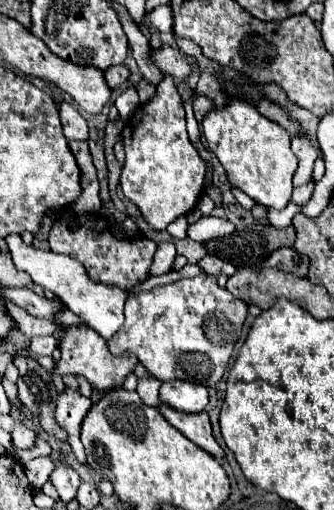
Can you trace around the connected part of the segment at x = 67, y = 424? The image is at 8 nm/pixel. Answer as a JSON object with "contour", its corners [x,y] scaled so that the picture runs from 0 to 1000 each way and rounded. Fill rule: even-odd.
{"contour":[[[195,759],[189,771],[171,775],[171,798],[165,798],[165,825],[207,849],[207,873],[219,880],[225,900],[243,912],[260,912],[254,884],[237,861],[237,829],[249,825],[249,814],[260,814],[260,798],[272,798],[272,782],[249,778],[237,767]]]}

